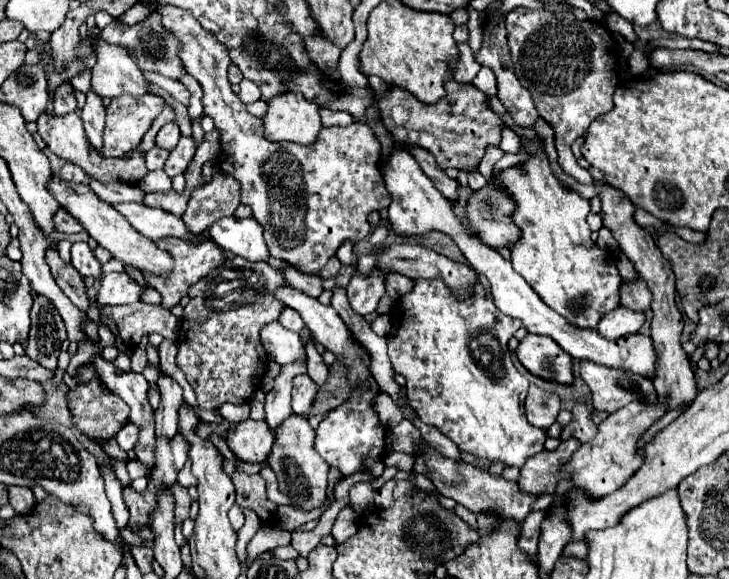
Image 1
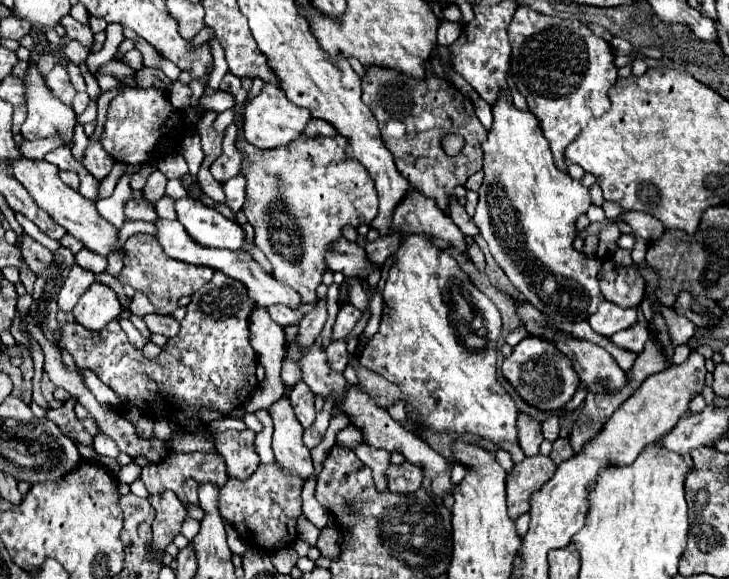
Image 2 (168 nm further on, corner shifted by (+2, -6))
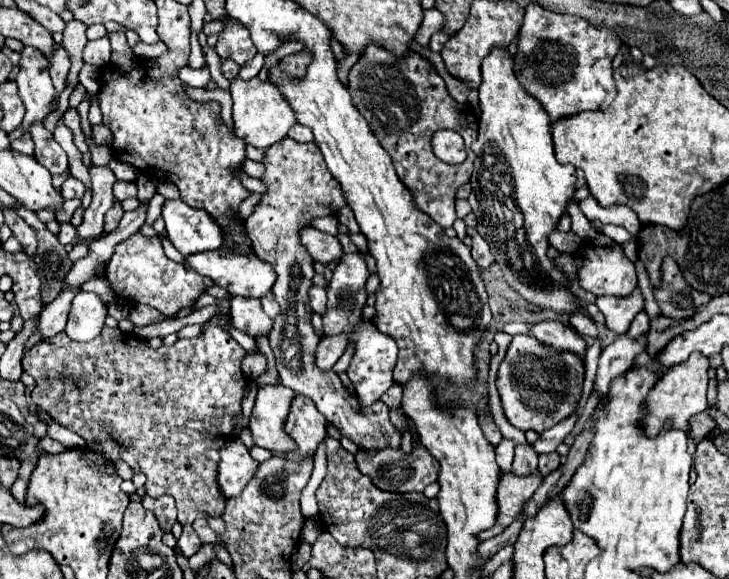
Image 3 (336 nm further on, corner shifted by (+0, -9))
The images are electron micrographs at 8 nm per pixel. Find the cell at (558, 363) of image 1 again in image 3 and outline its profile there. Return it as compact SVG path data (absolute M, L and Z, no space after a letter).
M516 335L508 347L508 353L504 361L500 363L498 375L496 375L496 387L502 399L502 409L504 415L512 425L516 425L522 431L534 429L538 433L546 431L548 427L554 427L562 419L566 419L574 409L576 403L580 401L582 395L582 383L584 383L584 363L578 355L574 353L560 353L554 347L542 345L536 337L532 335Z

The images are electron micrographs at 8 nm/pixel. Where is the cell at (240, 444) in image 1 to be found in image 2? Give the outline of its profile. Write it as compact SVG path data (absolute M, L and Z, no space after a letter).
M226 430L214 438L216 450L222 454L230 478L246 480L254 474L254 468L258 468L260 460L254 452L254 436L252 430Z

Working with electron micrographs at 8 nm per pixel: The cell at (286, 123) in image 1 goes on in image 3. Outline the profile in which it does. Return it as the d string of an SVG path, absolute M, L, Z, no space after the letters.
M236 77L230 83L230 95L234 101L234 107L232 107L234 133L240 139L244 139L248 145L268 149L270 145L282 141L288 135L290 127L298 123L296 113L292 113L292 105L284 99L284 95L270 81L260 81L258 77L250 81L242 81L240 77Z

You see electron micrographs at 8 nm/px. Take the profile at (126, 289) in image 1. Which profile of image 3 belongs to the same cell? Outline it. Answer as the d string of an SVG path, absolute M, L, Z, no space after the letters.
M80 291L74 297L68 315L68 325L66 325L68 337L76 341L92 341L104 329L106 315L108 315L106 303L96 293Z

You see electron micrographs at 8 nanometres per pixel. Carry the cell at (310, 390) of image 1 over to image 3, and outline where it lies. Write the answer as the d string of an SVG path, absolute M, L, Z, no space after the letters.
M296 395L290 407L290 415L286 419L286 433L298 443L296 453L286 453L292 461L302 461L306 453L314 453L318 443L326 435L326 419L320 411L316 411L316 405L312 399L304 395Z

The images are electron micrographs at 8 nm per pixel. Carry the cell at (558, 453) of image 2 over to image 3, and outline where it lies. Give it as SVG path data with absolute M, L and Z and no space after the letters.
M554 451L554 453L548 453L548 455L540 455L540 463L538 463L538 469L542 475L548 475L552 471L556 471L556 467L560 465L560 455Z

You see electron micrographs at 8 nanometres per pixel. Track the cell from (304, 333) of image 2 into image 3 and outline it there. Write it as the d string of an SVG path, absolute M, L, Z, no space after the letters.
M312 287L308 293L310 293L310 307L312 307L312 311L318 313L318 315L324 315L324 309L326 309L326 289Z

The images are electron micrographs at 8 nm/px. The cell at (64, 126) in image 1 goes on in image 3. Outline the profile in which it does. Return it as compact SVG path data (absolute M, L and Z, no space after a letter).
M24 47L20 55L22 61L20 61L20 73L16 77L16 83L18 83L20 99L26 105L26 115L22 121L24 135L12 141L12 149L18 153L32 155L34 143L32 137L28 135L28 127L32 127L32 123L44 123L44 119L52 113L56 89L52 87L52 79L48 73L48 57L44 57L34 47Z

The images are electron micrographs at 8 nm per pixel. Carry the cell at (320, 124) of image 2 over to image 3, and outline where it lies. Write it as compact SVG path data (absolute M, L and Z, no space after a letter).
M296 123L296 125L288 131L288 137L292 137L292 139L298 141L298 143L310 143L310 141L314 141L312 131L310 131L308 127L300 125L300 123Z

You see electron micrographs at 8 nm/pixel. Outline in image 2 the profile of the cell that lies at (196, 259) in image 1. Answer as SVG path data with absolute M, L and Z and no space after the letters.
M134 234L124 244L124 268L118 278L122 284L128 284L134 290L144 292L162 314L172 314L178 308L178 300L202 288L212 278L212 274L214 274L212 268L198 268L192 264L172 260L170 256L164 254L162 246L154 236Z

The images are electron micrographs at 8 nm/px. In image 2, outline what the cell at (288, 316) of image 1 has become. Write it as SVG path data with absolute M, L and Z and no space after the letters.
M274 304L274 306L268 306L268 314L274 322L278 322L280 326L286 326L286 324L294 324L302 318L302 314L298 310L292 310L284 304Z

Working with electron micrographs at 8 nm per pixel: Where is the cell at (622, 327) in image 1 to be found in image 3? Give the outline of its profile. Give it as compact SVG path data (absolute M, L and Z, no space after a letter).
M636 289L626 299L622 299L622 297L598 297L596 305L606 319L606 327L612 333L622 335L628 331L632 319L644 309L644 297L642 297L640 289Z

